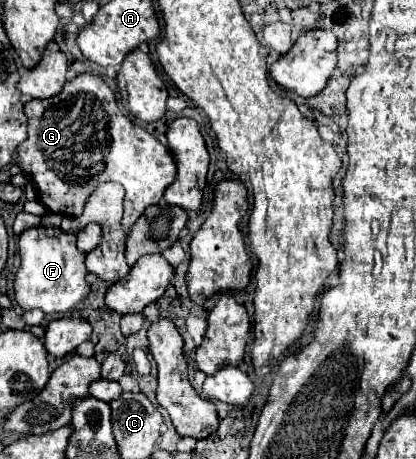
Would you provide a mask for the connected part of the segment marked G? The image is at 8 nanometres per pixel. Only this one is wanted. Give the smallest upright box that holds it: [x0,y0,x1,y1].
[17,73,177,233]

